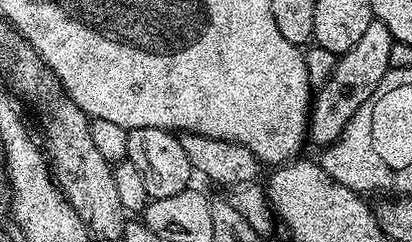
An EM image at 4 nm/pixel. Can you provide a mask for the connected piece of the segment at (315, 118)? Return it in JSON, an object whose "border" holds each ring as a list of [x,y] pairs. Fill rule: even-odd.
{"border":[[[372,19],[370,26],[362,34],[362,38],[356,45],[350,46],[350,50],[339,57],[332,76],[326,83],[317,87],[310,109],[310,123],[308,136],[319,146],[327,146],[336,143],[344,127],[354,118],[354,114],[366,101],[378,90],[382,78],[392,67],[393,38],[390,30],[382,26],[382,22]]]}

